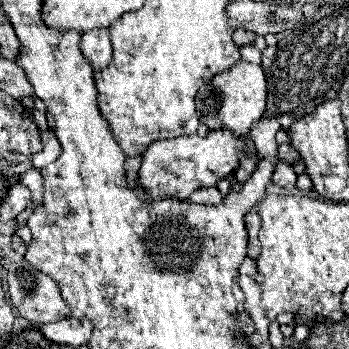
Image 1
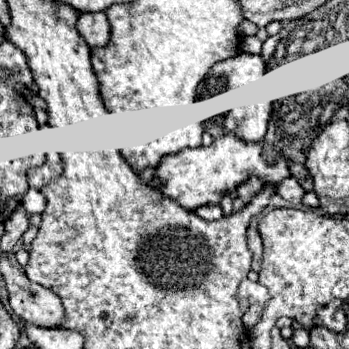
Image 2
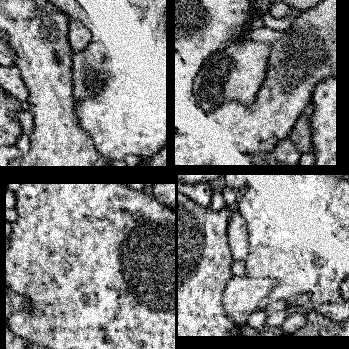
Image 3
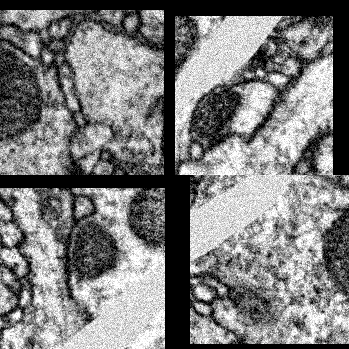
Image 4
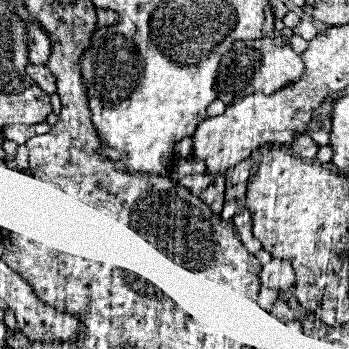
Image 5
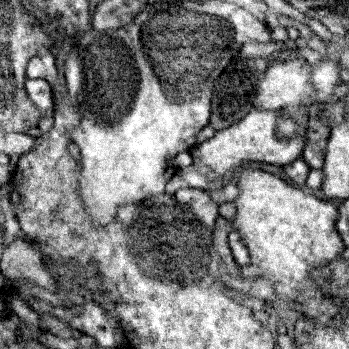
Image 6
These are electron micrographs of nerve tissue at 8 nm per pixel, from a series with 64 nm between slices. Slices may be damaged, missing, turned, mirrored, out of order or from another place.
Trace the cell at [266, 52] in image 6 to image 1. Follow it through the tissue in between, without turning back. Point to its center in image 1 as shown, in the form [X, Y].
[233, 101]

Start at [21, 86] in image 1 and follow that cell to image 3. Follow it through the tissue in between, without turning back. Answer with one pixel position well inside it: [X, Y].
[10, 78]

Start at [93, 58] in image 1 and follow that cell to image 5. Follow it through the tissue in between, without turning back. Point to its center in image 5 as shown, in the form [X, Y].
[107, 17]

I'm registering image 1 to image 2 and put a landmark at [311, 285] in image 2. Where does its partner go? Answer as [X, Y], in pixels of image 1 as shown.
[309, 278]

